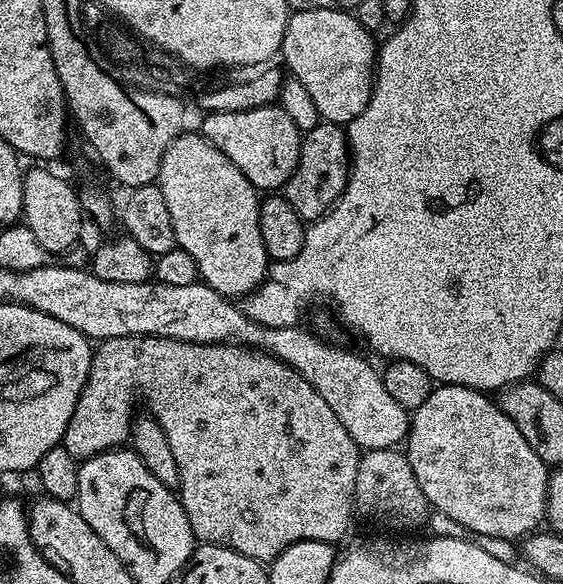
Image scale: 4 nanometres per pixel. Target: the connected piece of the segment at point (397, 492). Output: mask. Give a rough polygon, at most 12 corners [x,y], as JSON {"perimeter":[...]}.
{"perimeter":[[399,448],[360,455],[358,515],[395,534],[433,512]]}

